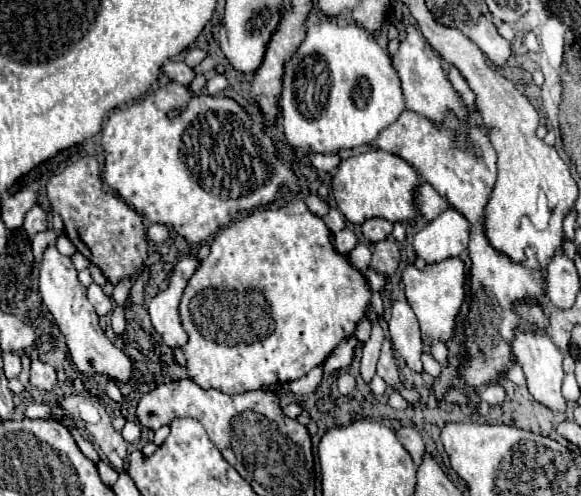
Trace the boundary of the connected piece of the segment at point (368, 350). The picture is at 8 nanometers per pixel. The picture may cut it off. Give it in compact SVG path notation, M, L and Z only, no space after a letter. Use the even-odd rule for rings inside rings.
M377 324L377 326L373 326L371 338L365 342L365 346L361 350L361 376L363 376L365 384L369 384L375 376L381 344L383 344L383 328Z

